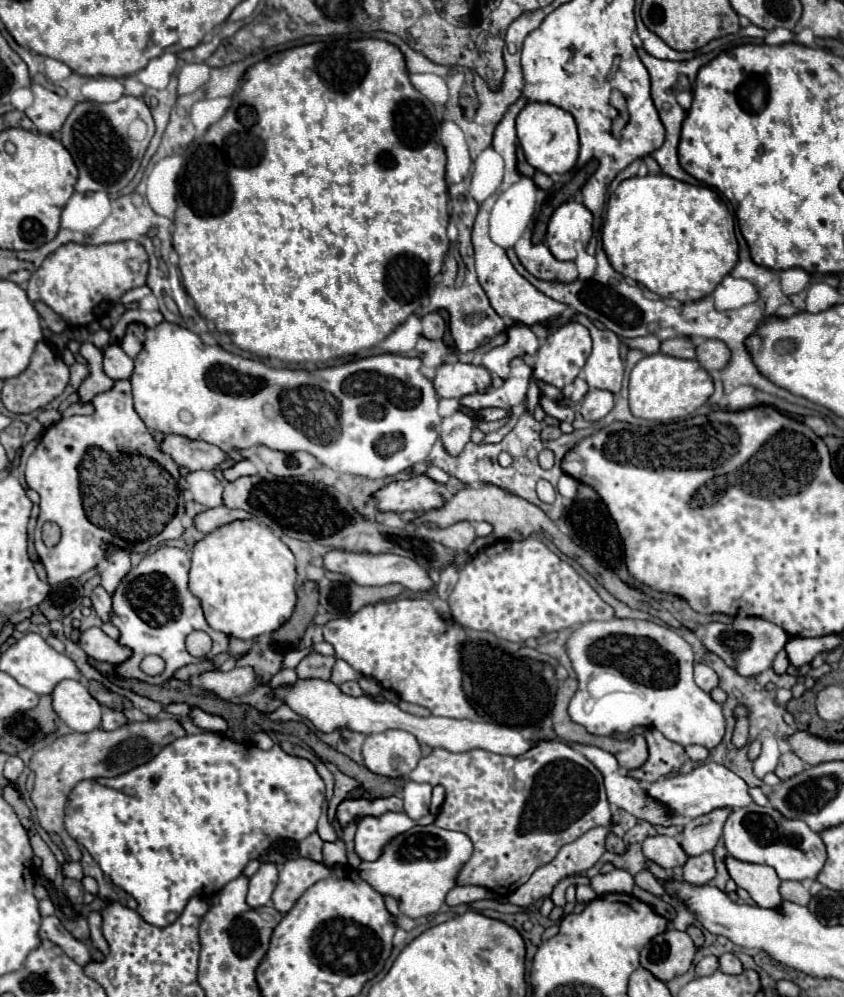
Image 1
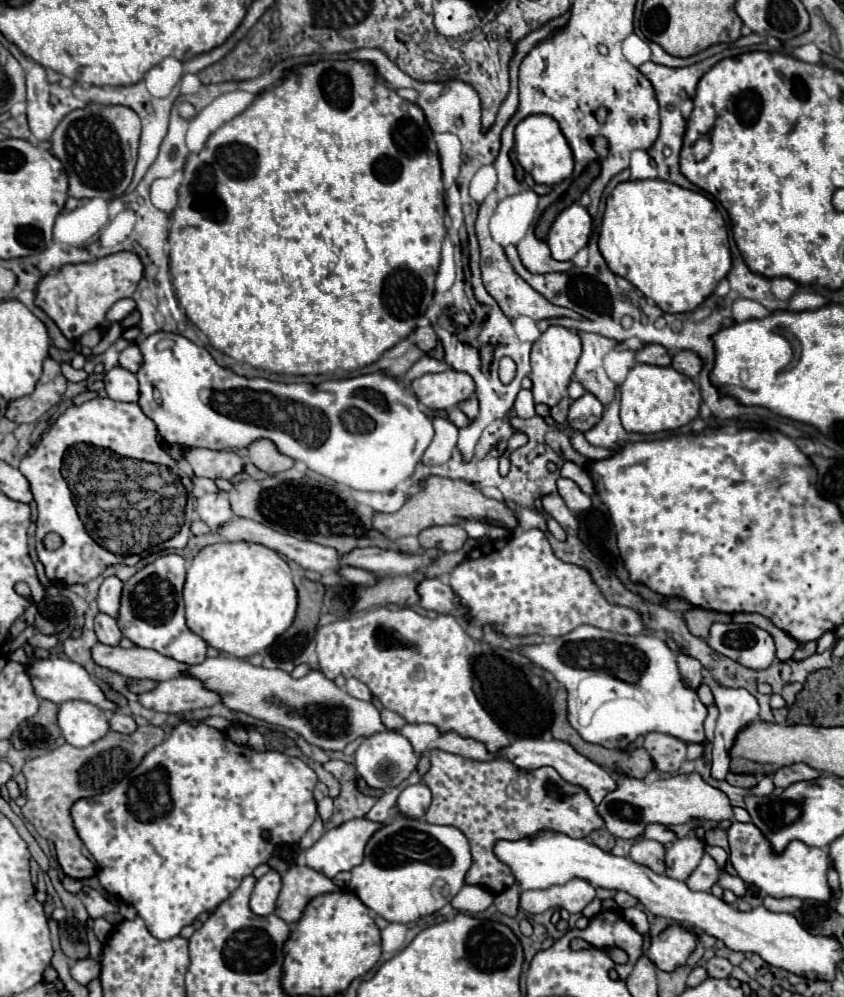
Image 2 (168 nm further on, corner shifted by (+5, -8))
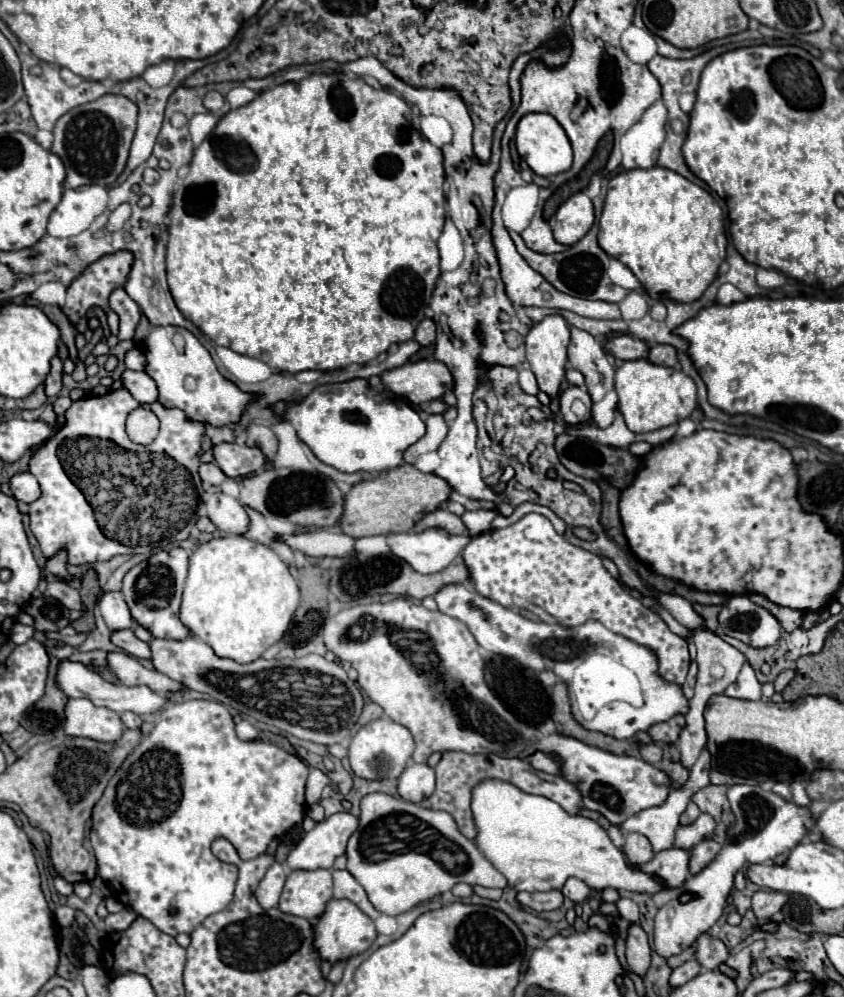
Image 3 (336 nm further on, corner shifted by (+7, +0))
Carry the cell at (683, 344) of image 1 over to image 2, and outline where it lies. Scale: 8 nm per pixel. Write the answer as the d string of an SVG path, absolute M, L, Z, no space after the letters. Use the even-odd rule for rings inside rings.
M646 344L642 350L634 354L636 362L640 364L656 364L656 366L670 366L670 356L666 348L660 348L658 344Z

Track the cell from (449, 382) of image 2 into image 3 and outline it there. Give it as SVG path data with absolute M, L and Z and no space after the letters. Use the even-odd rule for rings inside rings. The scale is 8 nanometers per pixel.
M418 360L382 374L382 380L398 396L406 396L412 404L432 402L454 388L454 376L446 364L438 360Z

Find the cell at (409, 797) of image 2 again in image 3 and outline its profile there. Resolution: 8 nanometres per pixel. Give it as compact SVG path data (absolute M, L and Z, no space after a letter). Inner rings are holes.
M410 764L398 778L398 794L408 802L422 802L434 792L434 770L428 764Z

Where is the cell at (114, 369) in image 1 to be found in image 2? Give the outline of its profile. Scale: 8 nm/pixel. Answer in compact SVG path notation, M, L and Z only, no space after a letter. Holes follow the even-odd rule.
M116 366L104 374L104 388L112 400L138 402L138 398L140 398L140 388L138 388L136 376L132 372L124 370L122 366Z

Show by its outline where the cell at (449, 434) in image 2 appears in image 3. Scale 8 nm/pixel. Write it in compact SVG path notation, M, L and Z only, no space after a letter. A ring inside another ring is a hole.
M430 414L426 418L426 434L404 452L404 462L414 464L418 454L438 450L438 446L446 438L446 432L448 432L448 422L444 420L444 416L442 414Z

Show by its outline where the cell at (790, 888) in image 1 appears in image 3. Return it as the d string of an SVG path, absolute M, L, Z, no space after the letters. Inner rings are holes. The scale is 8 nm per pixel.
M758 890L752 898L752 912L756 914L758 920L768 920L782 910L782 904L786 904L786 900L788 900L788 894L784 892Z

